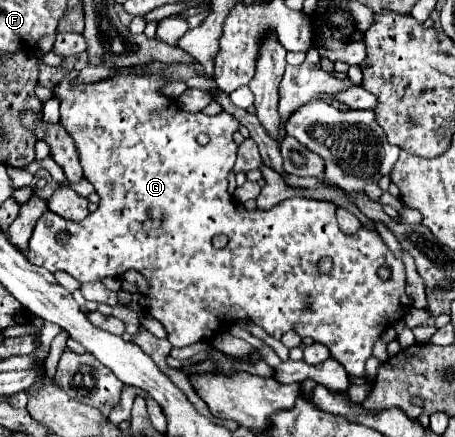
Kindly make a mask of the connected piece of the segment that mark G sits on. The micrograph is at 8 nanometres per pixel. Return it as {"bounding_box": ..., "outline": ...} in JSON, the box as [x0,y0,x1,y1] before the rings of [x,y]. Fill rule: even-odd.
{"bounding_box":[27,64,407,378],"outline":[[[151,64],[151,66],[137,66],[133,68],[131,74],[127,76],[115,76],[111,80],[101,80],[101,82],[93,82],[93,84],[77,84],[75,80],[65,80],[55,88],[55,94],[61,96],[61,122],[63,126],[67,126],[67,130],[71,130],[71,134],[75,134],[75,142],[79,142],[79,154],[81,154],[81,166],[85,170],[85,178],[95,186],[95,192],[99,194],[99,206],[93,214],[89,214],[83,222],[67,222],[61,220],[59,216],[55,216],[55,212],[45,212],[39,222],[33,228],[33,236],[29,240],[29,250],[27,250],[27,260],[35,266],[47,268],[49,272],[57,272],[63,270],[67,274],[71,274],[77,282],[95,282],[95,280],[103,280],[103,278],[121,278],[127,270],[137,270],[139,274],[145,276],[147,280],[147,314],[151,314],[155,320],[159,320],[165,330],[167,330],[167,340],[175,346],[175,348],[185,348],[189,344],[195,342],[205,342],[209,340],[219,330],[223,324],[233,324],[241,318],[247,318],[251,322],[255,322],[257,326],[261,326],[269,336],[273,338],[281,338],[283,332],[287,330],[295,330],[299,336],[311,336],[315,342],[321,342],[329,348],[331,356],[343,364],[343,368],[347,370],[347,374],[357,376],[357,378],[365,378],[367,370],[365,370],[365,362],[371,356],[373,350],[373,342],[381,336],[383,332],[383,322],[393,324],[397,320],[401,320],[407,314],[407,294],[405,294],[405,266],[401,260],[395,258],[395,254],[387,248],[387,244],[381,240],[381,236],[375,230],[369,230],[365,226],[361,226],[355,234],[345,234],[341,232],[341,228],[337,226],[337,218],[335,218],[335,204],[327,202],[327,200],[309,200],[309,198],[289,198],[279,202],[277,206],[269,208],[269,210],[247,210],[241,202],[237,202],[228,192],[228,175],[233,170],[235,158],[237,158],[237,144],[233,139],[233,132],[239,130],[239,122],[231,116],[231,114],[217,114],[217,116],[205,116],[201,112],[197,114],[189,114],[181,108],[177,108],[177,102],[163,96],[161,88],[169,82],[175,80],[185,80],[191,78],[191,66],[163,66],[163,64]],[[205,132],[209,136],[209,144],[201,146],[197,142],[197,134]],[[67,232],[69,234],[69,242],[61,242],[59,234]],[[215,234],[225,234],[229,236],[229,244],[223,250],[215,250],[211,244],[211,238]],[[329,256],[333,260],[333,268],[327,274],[321,274],[317,268],[319,258]],[[387,264],[391,268],[391,280],[381,280],[377,276],[377,270]]]}

